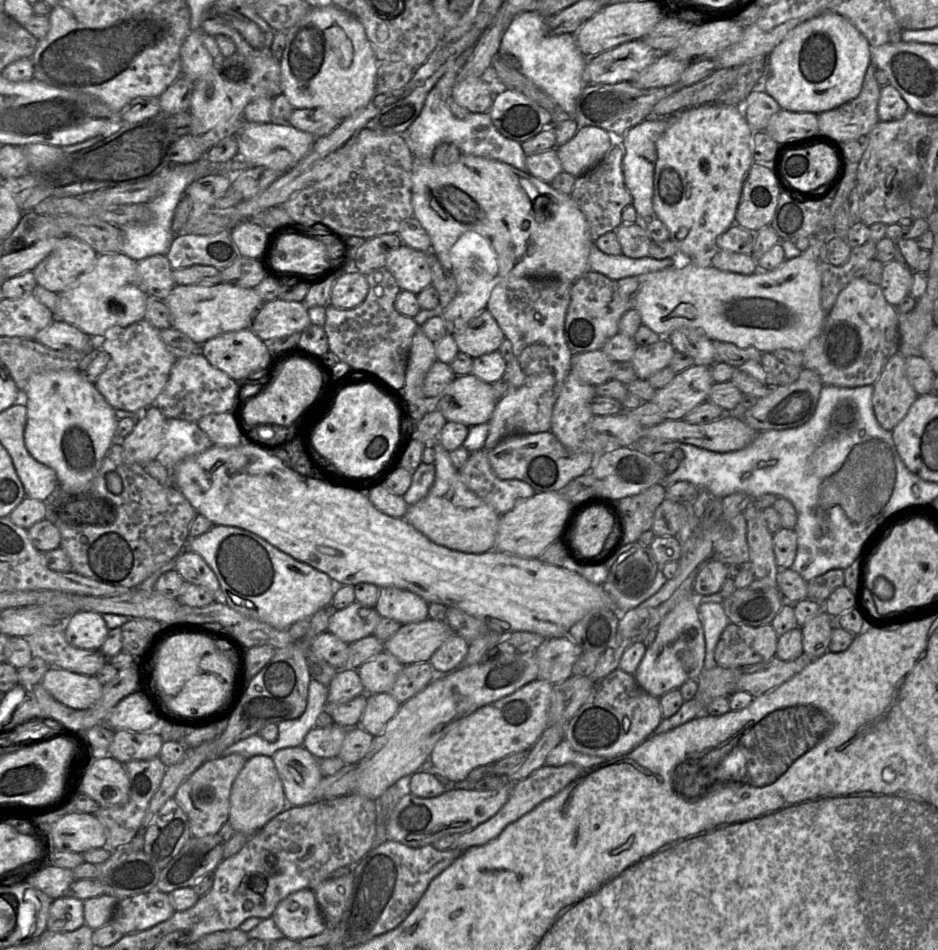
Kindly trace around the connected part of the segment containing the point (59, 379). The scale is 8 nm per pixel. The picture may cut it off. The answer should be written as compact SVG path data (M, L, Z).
M77 369L50 371L32 376L25 393L27 423L24 443L29 454L38 462L53 469L58 488L66 493L79 493L88 488L100 469L102 460L115 440L116 418L114 408L105 400L93 382L85 380Z

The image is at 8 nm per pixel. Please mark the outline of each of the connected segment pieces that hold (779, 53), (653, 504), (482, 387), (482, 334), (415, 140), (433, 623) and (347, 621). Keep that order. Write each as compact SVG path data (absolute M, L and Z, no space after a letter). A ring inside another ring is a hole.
M825 13L796 26L770 53L761 89L773 97L781 109L818 115L855 99L862 90L870 63L871 47L867 39L843 16Z
M655 484L639 494L628 496L619 500L612 500L611 504L617 513L622 527L622 545L636 542L645 531L651 529L654 513L665 499L665 488Z
M473 374L457 376L444 392L432 403L447 422L472 427L489 423L499 399L492 384Z
M487 309L475 316L463 332L453 337L459 351L473 359L498 351L505 339L503 331Z
M475 45L462 52L431 89L419 116L403 133L404 139L414 158L432 159L434 151L439 144L451 142L457 146L461 155L474 155L494 159L522 171L527 171L527 154L523 150L522 144L502 135L487 112L470 112L466 118L457 119L448 107L447 99L451 96L452 87L457 81L457 75L474 53L474 47Z
M427 618L421 622L404 624L384 642L385 651L403 665L429 662L433 653L454 631L447 621Z
M355 601L346 608L332 610L328 631L351 644L372 635L380 618L375 607Z

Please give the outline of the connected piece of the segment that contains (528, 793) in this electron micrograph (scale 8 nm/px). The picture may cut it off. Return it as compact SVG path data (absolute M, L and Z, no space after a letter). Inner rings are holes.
M566 764L564 766L543 765L527 778L517 781L512 785L507 802L494 816L469 831L454 834L456 838L449 849L459 849L463 852L470 847L486 844L499 836L506 826L533 810L544 800L553 797L563 790L567 785L577 779L583 773L584 769L574 764Z

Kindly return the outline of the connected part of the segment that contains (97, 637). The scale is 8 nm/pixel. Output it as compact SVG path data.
M96 612L74 613L64 624L67 642L88 651L100 651L108 632L102 615Z

